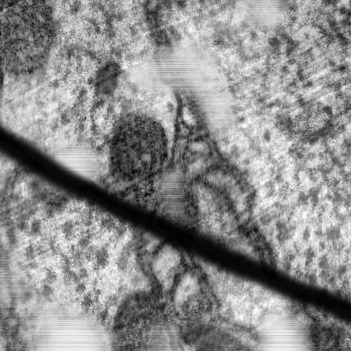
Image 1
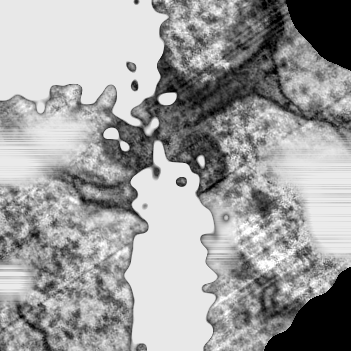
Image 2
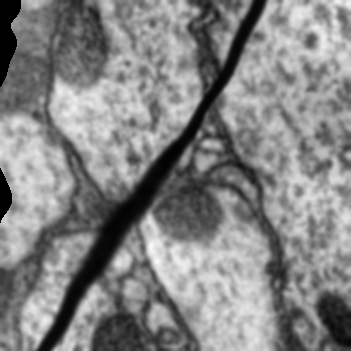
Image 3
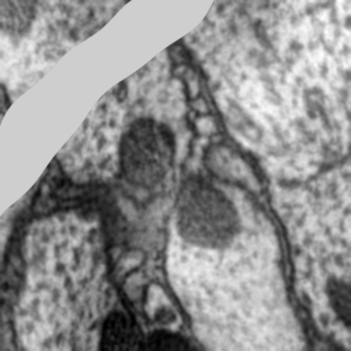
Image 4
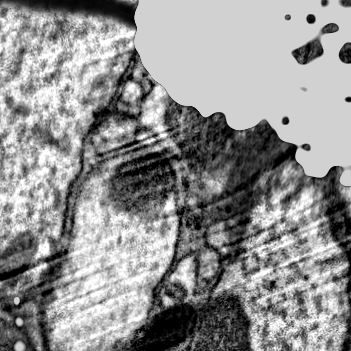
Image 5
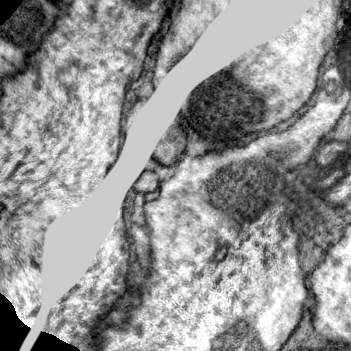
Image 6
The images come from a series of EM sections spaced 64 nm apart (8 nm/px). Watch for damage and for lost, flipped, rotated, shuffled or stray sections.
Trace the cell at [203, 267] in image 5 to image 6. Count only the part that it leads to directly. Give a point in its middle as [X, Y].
[345, 127]

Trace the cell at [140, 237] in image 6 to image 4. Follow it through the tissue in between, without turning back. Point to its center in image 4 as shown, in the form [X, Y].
[184, 70]

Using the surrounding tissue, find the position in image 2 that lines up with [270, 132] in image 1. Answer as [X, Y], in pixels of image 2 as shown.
[99, 251]

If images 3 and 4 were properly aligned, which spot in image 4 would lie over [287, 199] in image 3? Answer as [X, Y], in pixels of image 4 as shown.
[294, 191]

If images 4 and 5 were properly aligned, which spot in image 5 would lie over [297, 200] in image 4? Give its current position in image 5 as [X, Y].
[54, 161]

